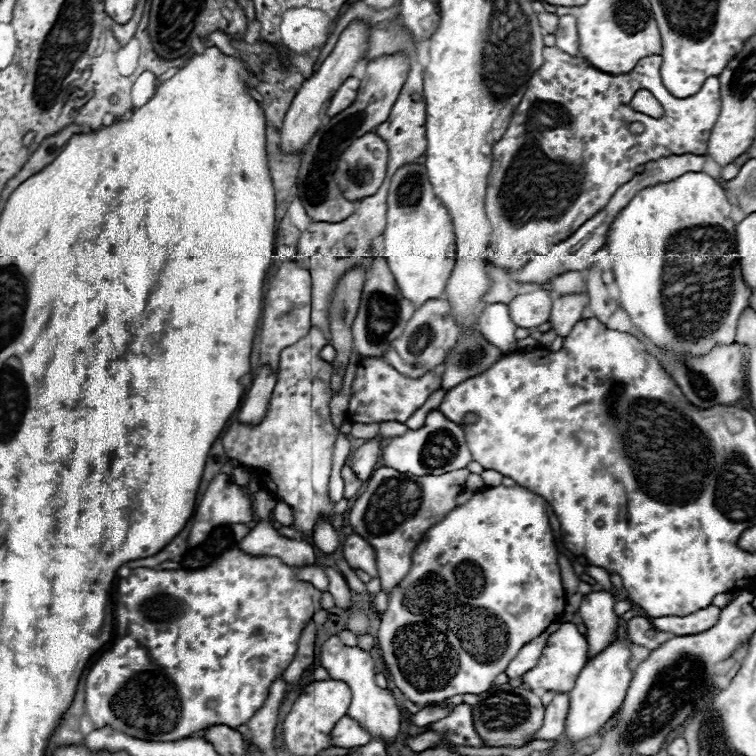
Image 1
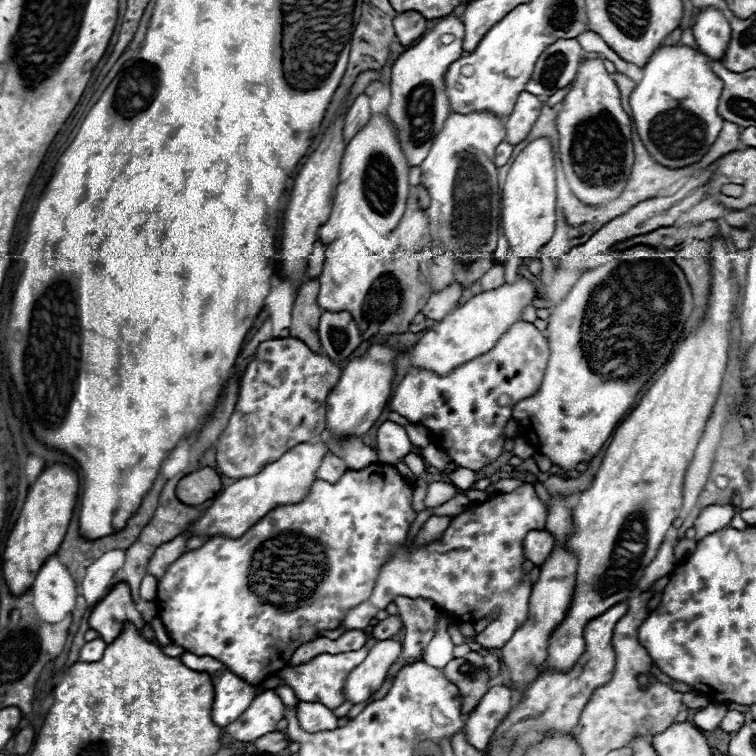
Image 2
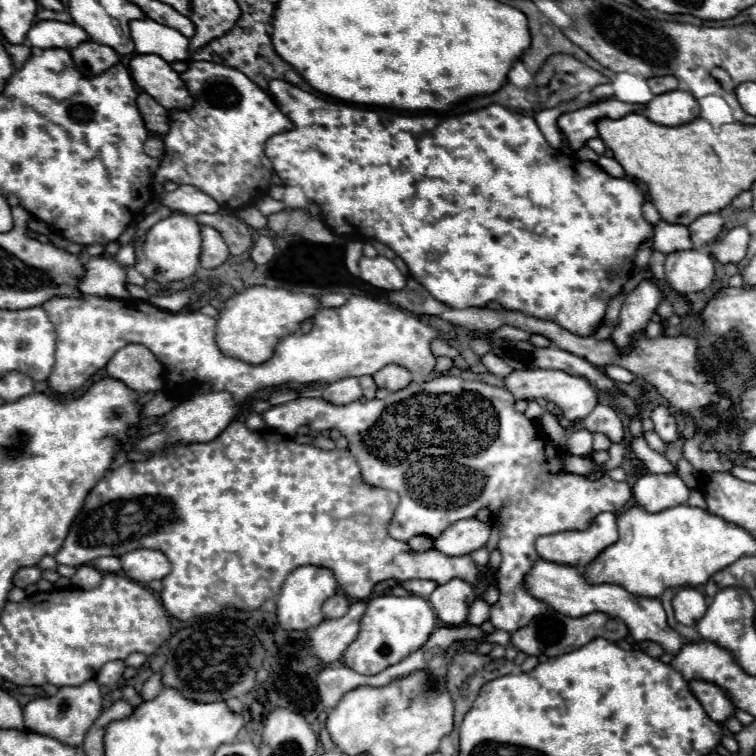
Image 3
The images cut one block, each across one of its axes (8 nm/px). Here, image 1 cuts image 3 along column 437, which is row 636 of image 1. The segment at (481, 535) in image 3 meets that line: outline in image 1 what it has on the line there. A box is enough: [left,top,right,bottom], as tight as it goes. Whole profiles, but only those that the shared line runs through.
[504,622,560,678]

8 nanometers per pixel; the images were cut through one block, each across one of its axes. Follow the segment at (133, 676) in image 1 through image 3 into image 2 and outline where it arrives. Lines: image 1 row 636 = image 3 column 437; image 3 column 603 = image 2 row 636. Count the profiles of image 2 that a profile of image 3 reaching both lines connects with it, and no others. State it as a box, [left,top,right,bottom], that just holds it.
[156,464,416,686]

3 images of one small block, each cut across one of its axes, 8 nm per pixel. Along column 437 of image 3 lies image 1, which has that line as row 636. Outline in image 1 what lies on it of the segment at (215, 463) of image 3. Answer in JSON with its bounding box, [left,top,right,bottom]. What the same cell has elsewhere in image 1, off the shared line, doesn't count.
[522,622,588,692]

